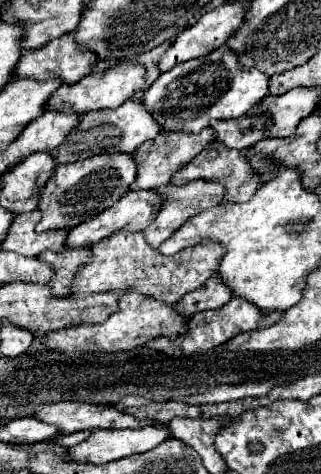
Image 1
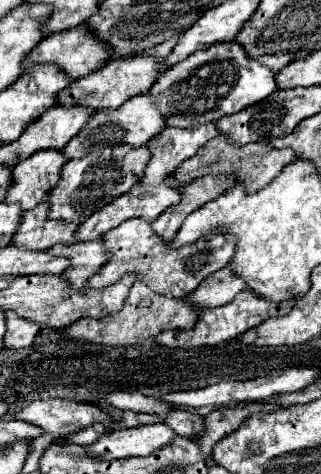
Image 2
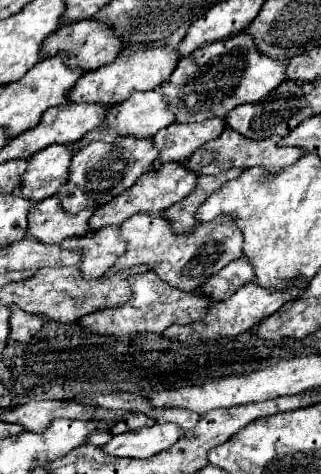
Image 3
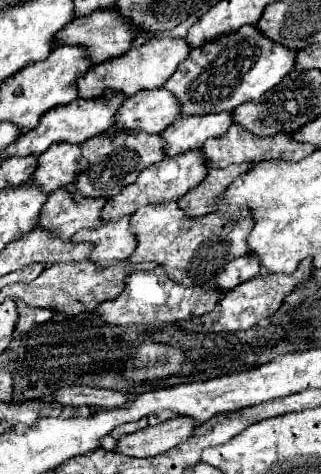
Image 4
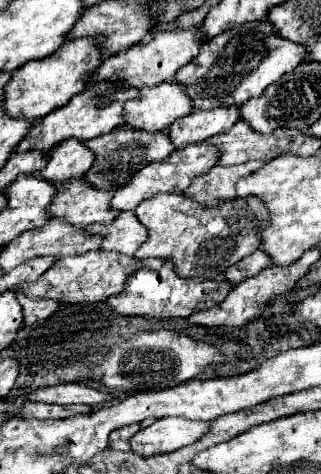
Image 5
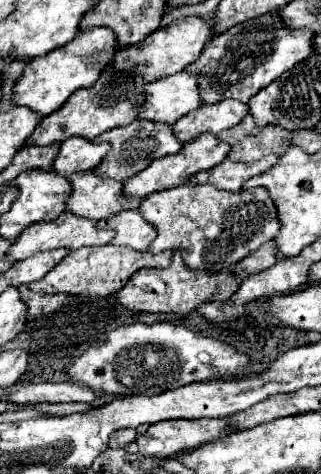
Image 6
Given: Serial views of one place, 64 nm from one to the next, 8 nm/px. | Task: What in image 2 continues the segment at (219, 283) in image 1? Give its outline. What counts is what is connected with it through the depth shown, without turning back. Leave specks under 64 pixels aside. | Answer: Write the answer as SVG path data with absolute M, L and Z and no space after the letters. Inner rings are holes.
M222 268L218 272L214 272L212 276L208 276L192 294L188 294L186 298L198 306L220 306L220 304L228 304L230 300L234 300L234 296L238 292L242 292L246 288L246 282L230 268Z

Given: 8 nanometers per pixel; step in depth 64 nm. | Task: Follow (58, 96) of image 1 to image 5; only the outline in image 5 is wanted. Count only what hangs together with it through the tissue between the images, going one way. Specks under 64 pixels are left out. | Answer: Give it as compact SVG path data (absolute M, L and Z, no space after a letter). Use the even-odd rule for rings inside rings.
M200 26L192 28L174 28L168 32L150 32L144 40L142 46L134 44L128 50L122 50L114 56L108 56L104 64L96 70L96 76L92 80L126 80L130 86L144 88L144 86L156 86L164 80L172 80L176 72L188 64L192 58L196 58L200 44L202 44L202 34Z

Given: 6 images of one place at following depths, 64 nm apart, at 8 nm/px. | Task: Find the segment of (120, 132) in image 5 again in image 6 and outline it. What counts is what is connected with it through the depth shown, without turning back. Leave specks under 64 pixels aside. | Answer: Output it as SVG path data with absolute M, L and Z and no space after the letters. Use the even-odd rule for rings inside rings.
M134 120L128 126L112 128L100 134L98 138L94 138L94 142L102 142L102 140L110 142L112 150L104 156L100 166L96 166L96 172L104 172L104 176L112 176L112 180L126 180L142 172L144 168L148 168L152 160L168 156L168 154L176 154L182 148L182 142L176 138L172 126L162 124L162 122L152 122L152 120Z

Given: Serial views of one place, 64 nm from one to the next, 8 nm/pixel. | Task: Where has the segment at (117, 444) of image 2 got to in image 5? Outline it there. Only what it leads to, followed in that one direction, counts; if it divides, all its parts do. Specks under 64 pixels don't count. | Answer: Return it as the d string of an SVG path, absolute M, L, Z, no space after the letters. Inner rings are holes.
M156 420L152 426L138 430L130 438L132 452L138 456L156 456L164 452L174 452L182 446L198 442L206 432L210 432L212 422L204 420Z

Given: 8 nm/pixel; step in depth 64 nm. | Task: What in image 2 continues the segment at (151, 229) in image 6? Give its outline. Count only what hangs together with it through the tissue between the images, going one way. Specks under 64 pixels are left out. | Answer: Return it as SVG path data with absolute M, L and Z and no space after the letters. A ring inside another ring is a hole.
M96 238L90 242L76 242L76 244L56 244L50 248L52 254L64 254L72 258L72 266L64 272L66 278L70 280L72 288L80 288L82 284L86 284L96 272L100 272L100 268L104 264L108 264L108 252L106 250L106 242L104 238Z

